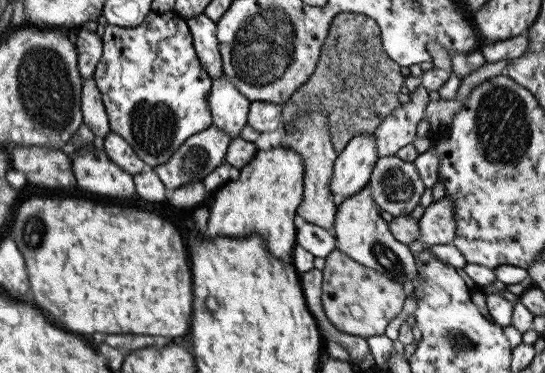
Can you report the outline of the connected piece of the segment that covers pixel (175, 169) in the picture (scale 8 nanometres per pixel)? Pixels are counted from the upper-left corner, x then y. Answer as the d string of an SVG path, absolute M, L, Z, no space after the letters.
M212 125L201 133L188 137L186 142L171 155L166 163L155 166L153 169L168 192L187 183L202 182L207 173L225 162L226 152L231 141L228 133L222 133L219 127Z

